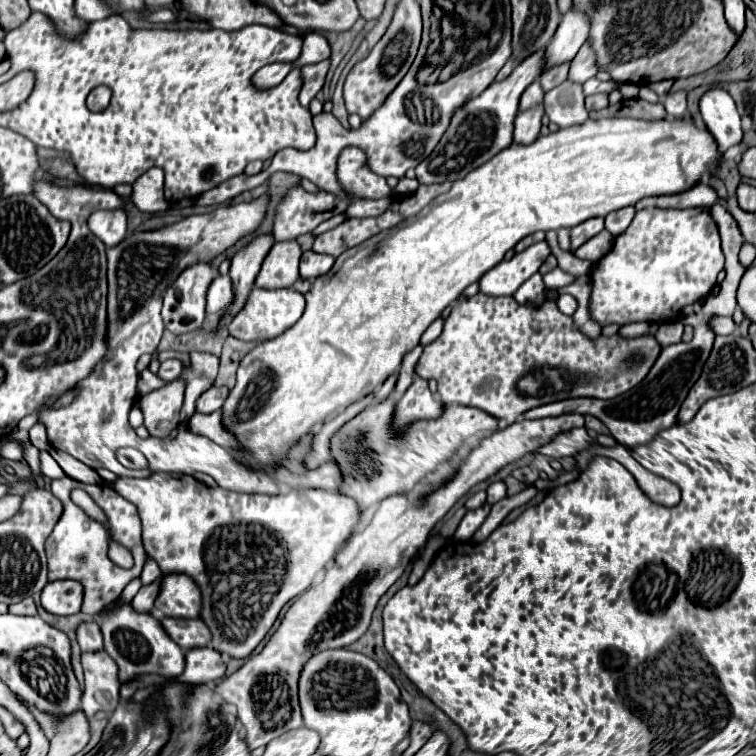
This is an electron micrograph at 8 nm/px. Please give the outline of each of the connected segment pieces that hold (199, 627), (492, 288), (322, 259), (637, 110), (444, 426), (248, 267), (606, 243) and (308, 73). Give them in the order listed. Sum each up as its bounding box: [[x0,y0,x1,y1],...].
[[159,618,211,650],[479,240,551,296],[299,250,335,278],[589,98,667,120],[331,396,497,512],[227,234,275,316],[573,230,613,262],[299,59,330,108]]

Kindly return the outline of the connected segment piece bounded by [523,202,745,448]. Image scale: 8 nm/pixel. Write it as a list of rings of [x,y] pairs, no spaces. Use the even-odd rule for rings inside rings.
[[[715,202],[711,206],[713,212],[713,220],[719,226],[719,234],[721,234],[721,242],[723,242],[723,254],[725,254],[725,280],[721,282],[721,292],[717,296],[705,296],[703,302],[695,302],[695,306],[685,306],[685,314],[681,314],[681,322],[683,324],[691,324],[693,326],[693,340],[691,342],[677,342],[671,344],[667,348],[663,348],[661,356],[657,358],[655,366],[651,368],[651,372],[647,374],[647,378],[635,388],[629,390],[613,400],[595,400],[595,398],[573,398],[573,400],[561,400],[561,402],[551,402],[545,406],[537,406],[529,412],[525,412],[523,418],[527,420],[537,420],[537,418],[547,418],[547,416],[557,416],[557,414],[587,414],[591,408],[591,416],[599,418],[609,432],[613,434],[613,438],[627,446],[627,448],[635,448],[639,444],[651,442],[657,432],[671,428],[677,422],[677,412],[687,396],[687,392],[691,390],[691,386],[697,382],[703,364],[709,358],[709,352],[713,348],[713,340],[715,340],[715,332],[711,328],[711,318],[715,316],[731,316],[735,312],[737,300],[735,300],[735,292],[739,286],[739,280],[745,272],[745,266],[739,264],[739,248],[743,244],[743,236],[739,232],[737,220],[719,204]]]

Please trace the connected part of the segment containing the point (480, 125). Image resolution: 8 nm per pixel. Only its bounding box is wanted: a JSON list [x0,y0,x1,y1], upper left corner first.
[417,48,545,184]

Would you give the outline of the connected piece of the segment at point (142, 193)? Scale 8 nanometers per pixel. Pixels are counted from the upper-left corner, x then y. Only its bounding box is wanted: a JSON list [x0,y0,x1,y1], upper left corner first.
[131,168,163,210]

